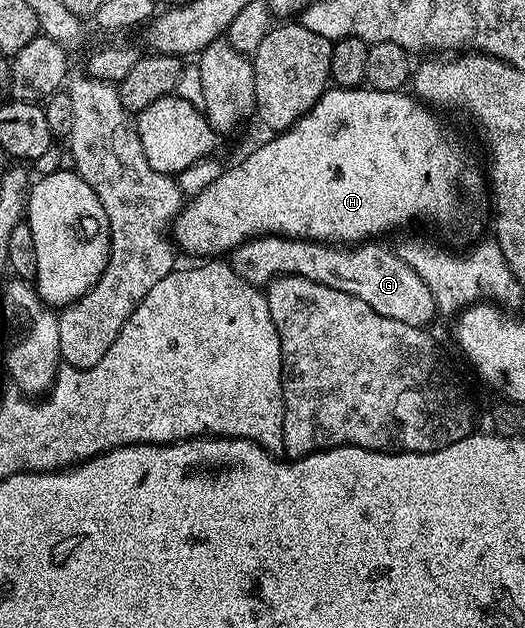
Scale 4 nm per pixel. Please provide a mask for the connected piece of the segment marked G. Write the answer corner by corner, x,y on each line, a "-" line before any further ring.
261,234
258,238
249,238
237,246
230,258
230,265
251,286
267,287
274,278
283,274
306,276
318,284
350,292
358,300
366,300
378,316
390,316
390,320
402,320
402,324
427,327
432,317
437,317
438,307
430,288
422,281
422,276
403,262
395,249
387,250
368,240
353,248
348,244
329,244
310,242
307,238
286,238
282,234

